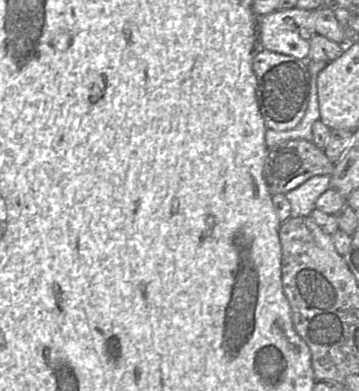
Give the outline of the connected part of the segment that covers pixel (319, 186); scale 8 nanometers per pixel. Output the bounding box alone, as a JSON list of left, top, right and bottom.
[285,175,330,217]

